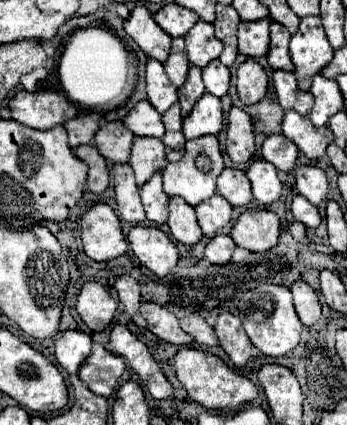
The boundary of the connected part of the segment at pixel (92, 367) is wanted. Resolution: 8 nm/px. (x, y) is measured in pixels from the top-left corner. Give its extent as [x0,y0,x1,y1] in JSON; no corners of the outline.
[78,343,124,397]

